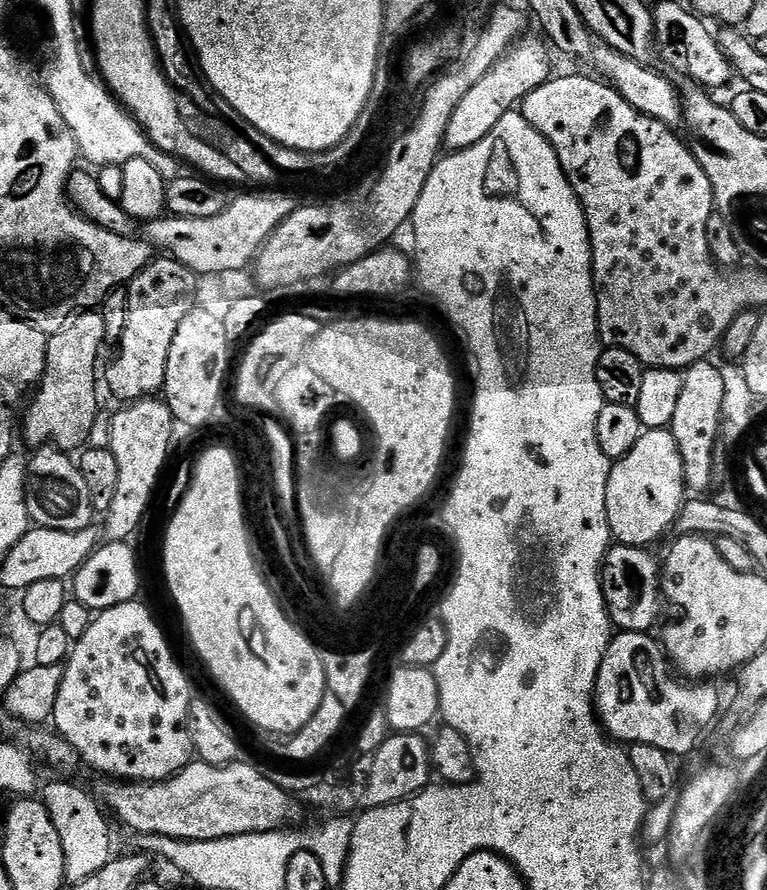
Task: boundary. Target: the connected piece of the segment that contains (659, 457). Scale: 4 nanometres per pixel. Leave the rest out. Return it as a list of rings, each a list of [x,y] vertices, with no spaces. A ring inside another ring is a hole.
[[[668,428],[645,430],[634,450],[630,450],[626,458],[613,463],[606,482],[606,514],[613,541],[617,544],[652,546],[667,528],[675,525],[685,499],[682,454],[678,454],[674,434]]]

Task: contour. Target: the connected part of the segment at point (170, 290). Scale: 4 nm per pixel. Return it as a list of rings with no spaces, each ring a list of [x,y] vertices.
[[[156,258],[126,286],[129,317],[115,349],[116,361],[108,368],[108,388],[120,402],[147,400],[164,387],[170,342],[182,326],[182,318],[196,307],[197,273],[171,258]]]

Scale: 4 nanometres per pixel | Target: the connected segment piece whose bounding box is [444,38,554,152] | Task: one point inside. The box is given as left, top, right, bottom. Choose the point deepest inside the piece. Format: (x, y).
(528, 65)

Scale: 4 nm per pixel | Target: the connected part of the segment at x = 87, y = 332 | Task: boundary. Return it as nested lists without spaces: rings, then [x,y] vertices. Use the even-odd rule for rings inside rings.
[[[85,310],[48,336],[44,373],[31,397],[32,405],[31,400],[27,405],[28,413],[26,408],[22,416],[22,436],[32,446],[51,446],[72,454],[91,441],[94,422],[102,412],[96,397],[96,363],[100,347],[106,344],[105,334],[102,312]]]

